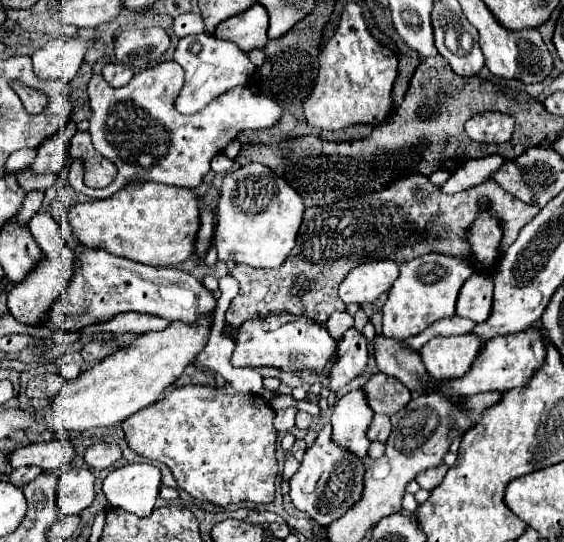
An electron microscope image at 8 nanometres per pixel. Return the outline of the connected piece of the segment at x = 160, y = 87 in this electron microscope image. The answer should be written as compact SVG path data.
M163 61L145 69L119 89L105 83L101 75L93 75L87 87L91 101L89 133L95 149L115 163L117 177L105 189L87 189L83 183L83 163L75 159L69 169L69 183L75 191L91 197L105 199L123 189L131 181L153 181L195 189L205 173L213 155L221 153L237 133L247 129L267 129L281 117L281 107L265 95L253 93L247 87L233 87L205 111L195 115L181 115L175 109L175 99L183 87L183 71L175 61Z

